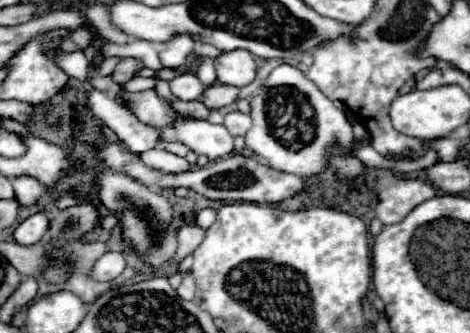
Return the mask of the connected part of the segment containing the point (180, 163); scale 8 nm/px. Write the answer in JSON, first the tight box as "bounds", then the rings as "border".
{"bounds":[138,148,190,174],"border":[[[160,148],[142,152],[142,154],[138,154],[138,158],[142,160],[142,164],[146,164],[148,168],[154,168],[154,170],[158,170],[158,172],[180,174],[180,172],[186,172],[186,170],[190,168],[190,164],[186,162],[186,158],[174,156],[174,154],[170,154],[170,152],[160,150]]]}

